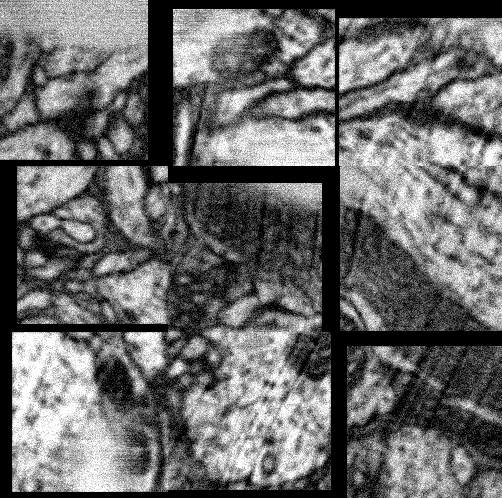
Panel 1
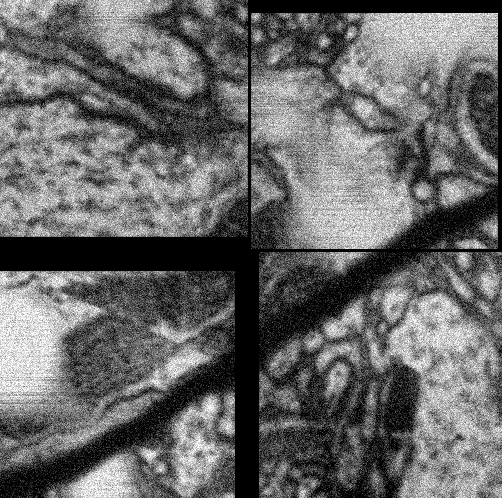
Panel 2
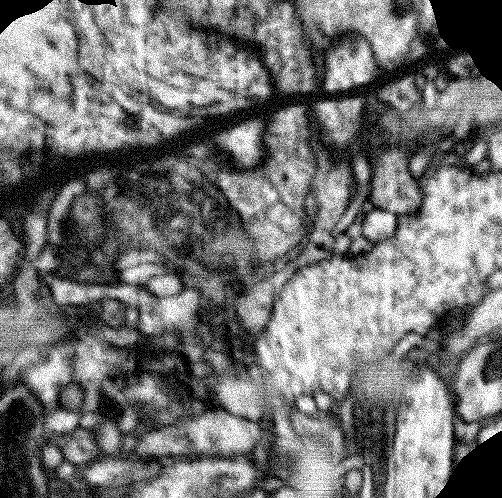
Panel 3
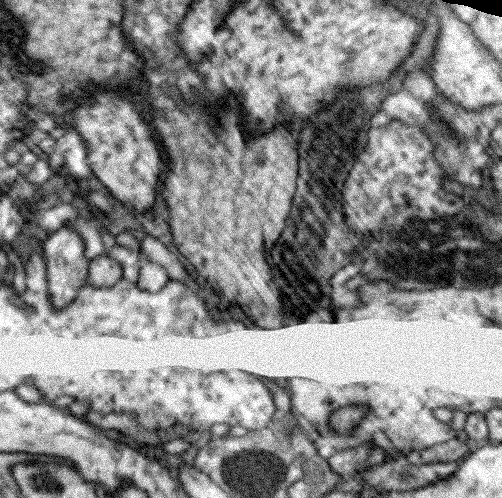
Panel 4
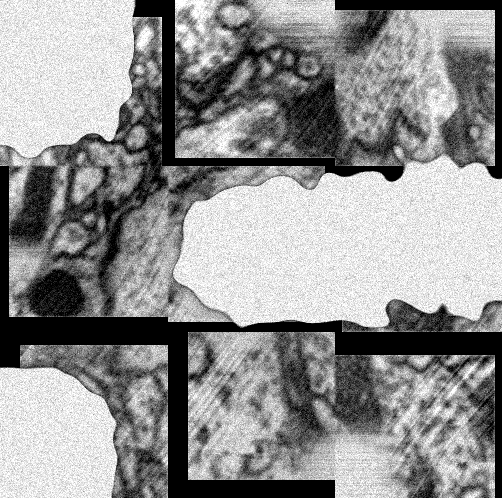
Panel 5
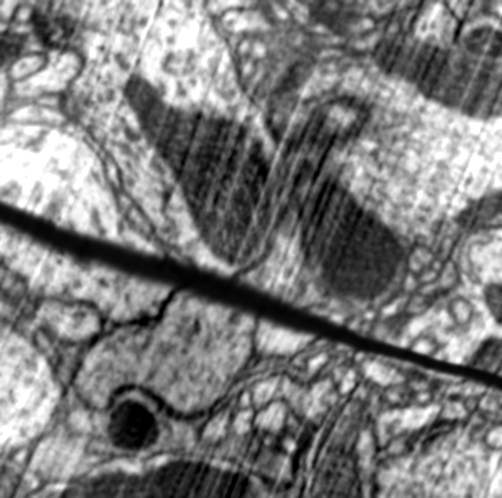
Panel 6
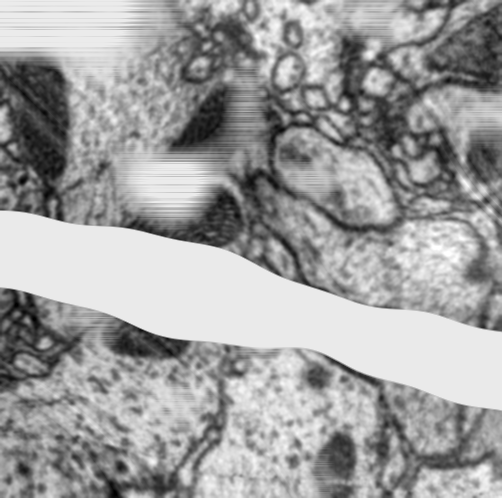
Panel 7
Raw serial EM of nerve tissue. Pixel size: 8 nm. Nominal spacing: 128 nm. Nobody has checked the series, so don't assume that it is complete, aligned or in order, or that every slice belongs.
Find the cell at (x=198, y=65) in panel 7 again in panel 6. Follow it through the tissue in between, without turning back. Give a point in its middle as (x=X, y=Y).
(x=420, y=259)

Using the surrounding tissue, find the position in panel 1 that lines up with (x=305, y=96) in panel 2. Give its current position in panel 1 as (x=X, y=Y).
(x=183, y=73)

